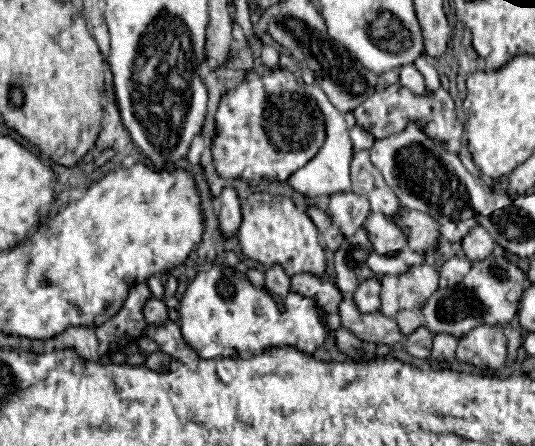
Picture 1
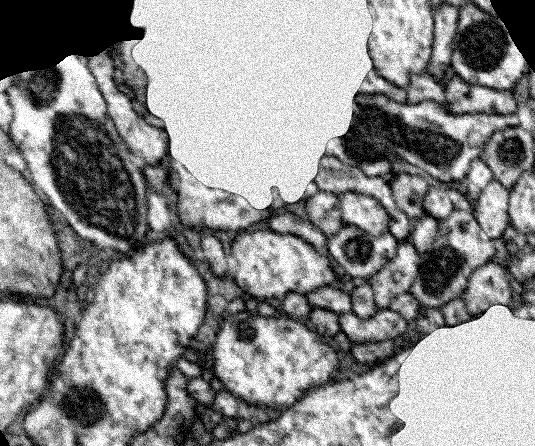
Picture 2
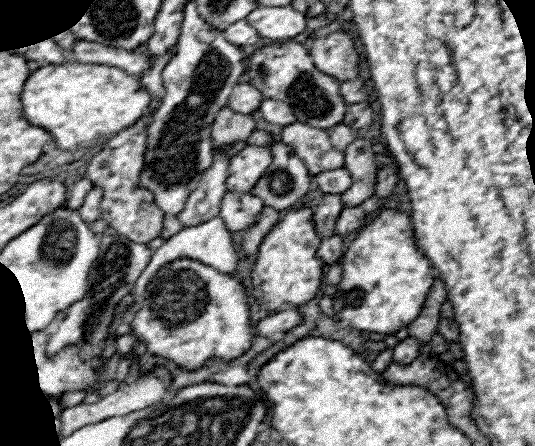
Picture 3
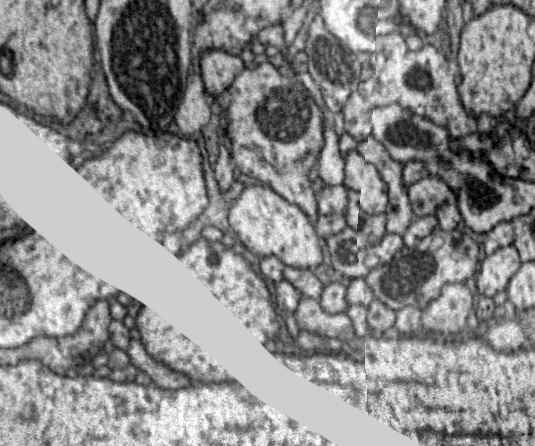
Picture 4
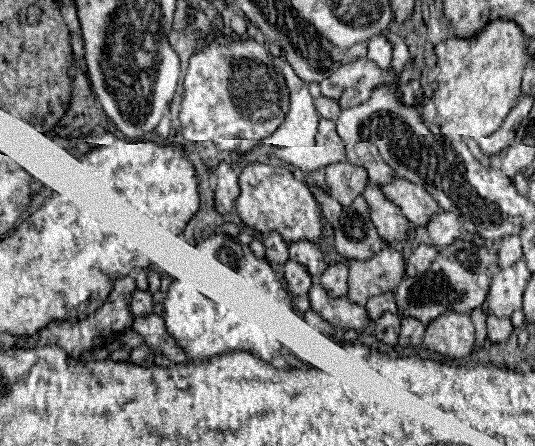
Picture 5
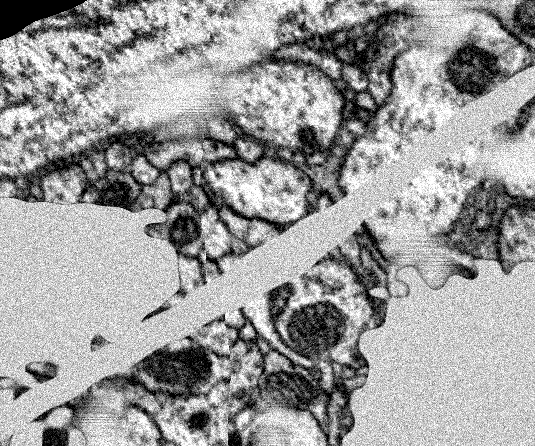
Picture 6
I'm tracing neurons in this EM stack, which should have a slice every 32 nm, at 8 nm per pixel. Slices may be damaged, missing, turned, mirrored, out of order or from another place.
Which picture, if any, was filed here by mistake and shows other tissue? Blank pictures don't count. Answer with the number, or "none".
none

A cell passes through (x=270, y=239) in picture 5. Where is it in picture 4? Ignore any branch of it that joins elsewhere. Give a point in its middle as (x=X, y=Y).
(x=273, y=268)

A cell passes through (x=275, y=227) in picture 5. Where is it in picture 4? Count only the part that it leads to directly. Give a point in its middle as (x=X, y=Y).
(x=267, y=225)

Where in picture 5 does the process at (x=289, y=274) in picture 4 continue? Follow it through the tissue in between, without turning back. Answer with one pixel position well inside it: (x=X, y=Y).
(x=306, y=253)

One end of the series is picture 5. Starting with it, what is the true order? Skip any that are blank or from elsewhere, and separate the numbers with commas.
5, 1, 3, 2, 6, 4

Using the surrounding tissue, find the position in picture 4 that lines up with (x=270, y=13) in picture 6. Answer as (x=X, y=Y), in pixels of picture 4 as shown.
(x=172, y=423)

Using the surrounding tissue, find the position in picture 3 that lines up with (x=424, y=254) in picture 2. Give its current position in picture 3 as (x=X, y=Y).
(x=294, y=114)

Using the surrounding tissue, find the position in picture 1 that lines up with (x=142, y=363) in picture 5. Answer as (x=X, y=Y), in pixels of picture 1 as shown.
(x=158, y=369)

